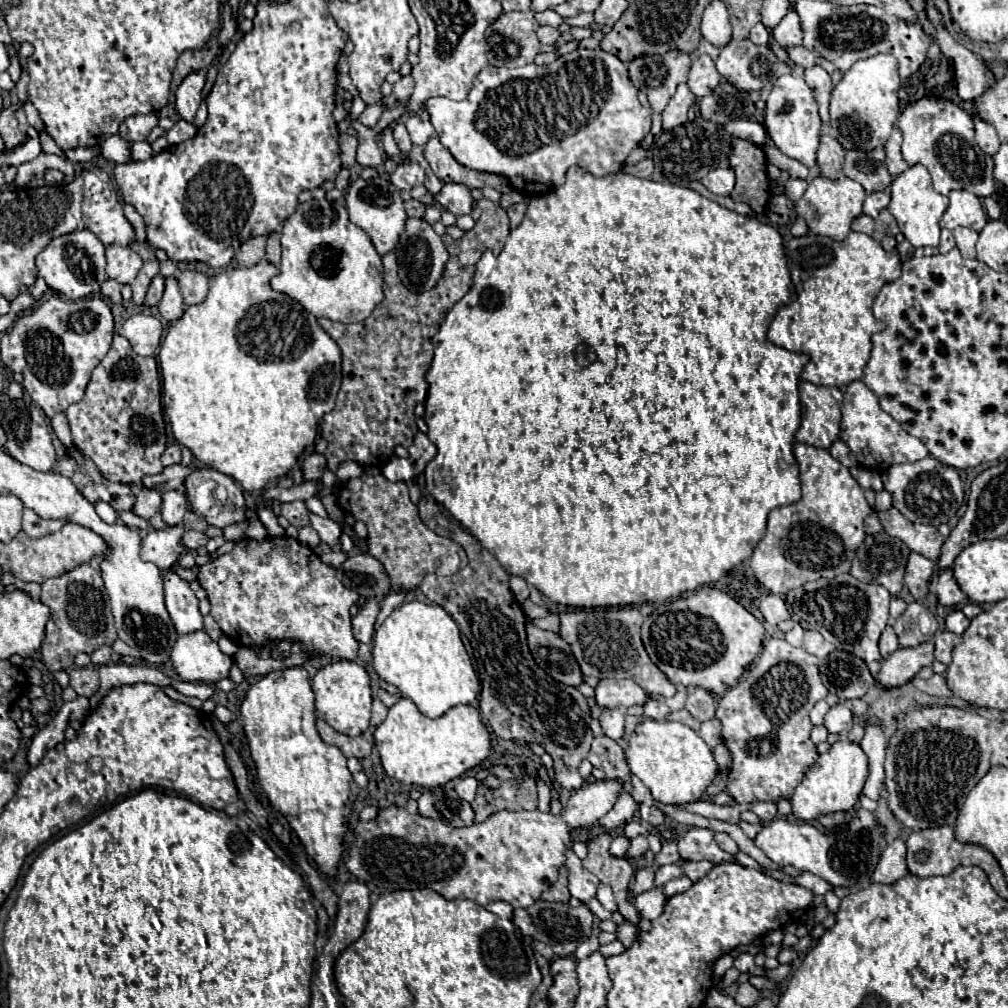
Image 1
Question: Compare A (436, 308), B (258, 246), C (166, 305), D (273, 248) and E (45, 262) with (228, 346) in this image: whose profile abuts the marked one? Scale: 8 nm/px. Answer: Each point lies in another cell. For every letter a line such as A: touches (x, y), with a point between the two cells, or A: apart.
A: touches (341, 372)
B: touches (252, 265)
C: touches (178, 318)
D: touches (270, 262)
E: apart

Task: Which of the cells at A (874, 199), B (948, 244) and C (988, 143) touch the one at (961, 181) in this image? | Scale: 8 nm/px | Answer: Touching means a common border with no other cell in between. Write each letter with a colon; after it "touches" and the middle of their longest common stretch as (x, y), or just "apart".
A: apart
B: apart
C: touches (975, 139)

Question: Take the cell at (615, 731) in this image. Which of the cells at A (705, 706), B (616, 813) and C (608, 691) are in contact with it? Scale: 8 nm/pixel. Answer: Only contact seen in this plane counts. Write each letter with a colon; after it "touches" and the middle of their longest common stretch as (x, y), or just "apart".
A: apart
B: apart
C: touches (614, 707)

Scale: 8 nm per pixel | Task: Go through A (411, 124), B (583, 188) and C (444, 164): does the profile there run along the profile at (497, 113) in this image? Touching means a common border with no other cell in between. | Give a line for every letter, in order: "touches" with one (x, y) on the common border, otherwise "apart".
A: touches (432, 126)
B: touches (565, 178)
C: touches (469, 167)

